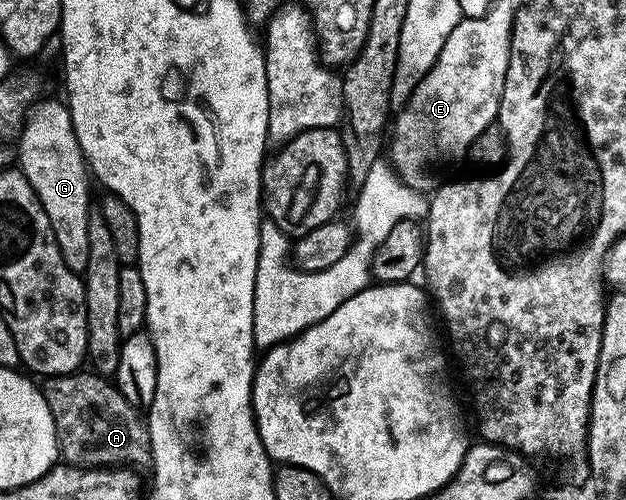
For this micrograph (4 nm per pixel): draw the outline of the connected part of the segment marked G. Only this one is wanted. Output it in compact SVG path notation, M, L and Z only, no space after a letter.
M39 100L26 112L24 129L16 139L16 145L22 151L17 151L16 162L22 174L32 184L44 212L48 212L48 220L52 224L52 232L56 236L56 244L64 256L64 264L68 268L84 272L88 268L88 220L92 213L90 207L90 182L92 175L82 156L82 149L76 140L76 132L72 128L70 107L65 101L46 102Z

